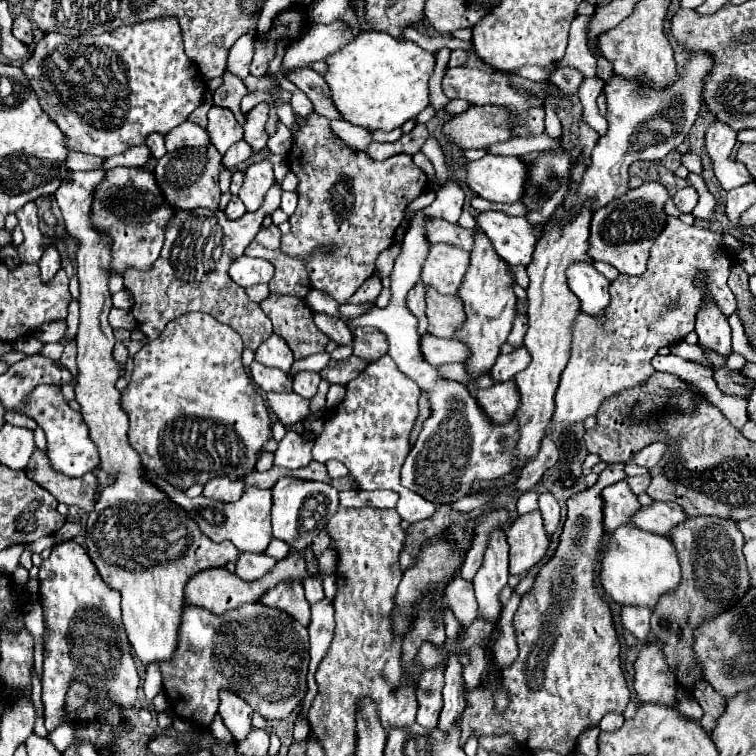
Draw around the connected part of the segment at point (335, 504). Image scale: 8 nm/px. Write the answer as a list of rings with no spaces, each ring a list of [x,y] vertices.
[[[279,477],[279,481],[273,485],[271,491],[273,491],[273,509],[271,509],[273,537],[287,541],[293,551],[305,549],[313,541],[313,535],[317,535],[321,529],[321,527],[317,527],[315,531],[307,531],[303,527],[303,523],[307,519],[323,521],[323,525],[325,525],[339,509],[339,491],[329,483],[307,481],[307,479],[299,479],[299,477]]]

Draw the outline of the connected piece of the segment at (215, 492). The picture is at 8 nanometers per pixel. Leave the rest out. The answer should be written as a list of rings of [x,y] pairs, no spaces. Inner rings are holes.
[[[211,479],[205,485],[203,497],[215,499],[221,503],[235,503],[243,495],[243,481],[229,481],[229,479]]]

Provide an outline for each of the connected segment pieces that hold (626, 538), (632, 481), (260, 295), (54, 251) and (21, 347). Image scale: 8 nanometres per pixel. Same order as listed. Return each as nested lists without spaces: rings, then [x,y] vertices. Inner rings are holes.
[[[629,525],[619,527],[613,535],[607,537],[607,545],[603,549],[601,559],[601,585],[613,601],[621,605],[645,605],[653,609],[659,599],[675,591],[679,583],[681,567],[671,539]]]
[[[649,473],[647,475],[639,475],[639,477],[629,477],[629,487],[631,487],[631,491],[635,495],[645,493],[647,487],[649,487],[649,483],[651,483],[651,475]]]
[[[265,283],[255,285],[255,287],[247,287],[245,291],[247,291],[247,295],[249,295],[253,301],[257,301],[257,303],[261,303],[261,301],[269,295],[269,289],[267,289],[267,285],[265,285]]]
[[[47,247],[45,255],[39,261],[39,267],[41,267],[41,279],[43,281],[51,279],[61,269],[61,253],[59,253],[59,249],[57,247]]]
[[[24,337],[12,343],[14,351],[22,351],[26,355],[33,355],[39,353],[43,349],[45,343],[40,342],[32,337]]]

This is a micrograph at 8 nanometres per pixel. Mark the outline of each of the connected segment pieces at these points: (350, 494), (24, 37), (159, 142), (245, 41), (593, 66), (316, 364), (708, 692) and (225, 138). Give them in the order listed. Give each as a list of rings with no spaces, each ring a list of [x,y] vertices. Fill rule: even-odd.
[[[341,491],[343,507],[395,507],[397,499],[395,491]]]
[[[19,15],[15,21],[13,21],[13,35],[23,41],[25,45],[33,43],[33,25],[31,21],[25,17],[25,15]]]
[[[151,133],[151,135],[147,137],[147,143],[145,143],[145,145],[151,149],[153,157],[157,157],[157,159],[167,153],[167,149],[165,149],[165,137],[159,135],[159,133]]]
[[[247,33],[235,41],[235,45],[229,51],[227,71],[237,75],[239,79],[245,79],[249,75],[249,67],[253,61],[253,35]]]
[[[579,15],[575,17],[575,21],[571,23],[571,33],[569,33],[569,45],[567,45],[567,53],[561,61],[557,61],[555,65],[569,65],[575,67],[577,71],[581,71],[583,77],[597,77],[597,63],[593,53],[587,47],[587,21],[589,15]]]
[[[323,351],[323,353],[315,353],[303,361],[295,361],[293,363],[293,369],[291,371],[299,371],[299,369],[309,369],[309,371],[321,371],[325,365],[329,363],[329,355]]]
[[[699,683],[693,695],[695,695],[695,699],[699,701],[699,705],[701,705],[703,711],[705,711],[705,715],[703,715],[703,719],[701,719],[699,723],[703,725],[703,729],[705,729],[707,733],[711,733],[713,727],[715,727],[715,723],[717,723],[717,719],[723,715],[727,701],[725,701],[725,697],[723,697],[721,693],[717,693],[709,683]]]
[[[213,105],[209,111],[207,131],[211,135],[211,143],[217,147],[221,155],[225,155],[227,149],[243,137],[243,127],[235,119],[235,115],[229,109],[217,105]]]

